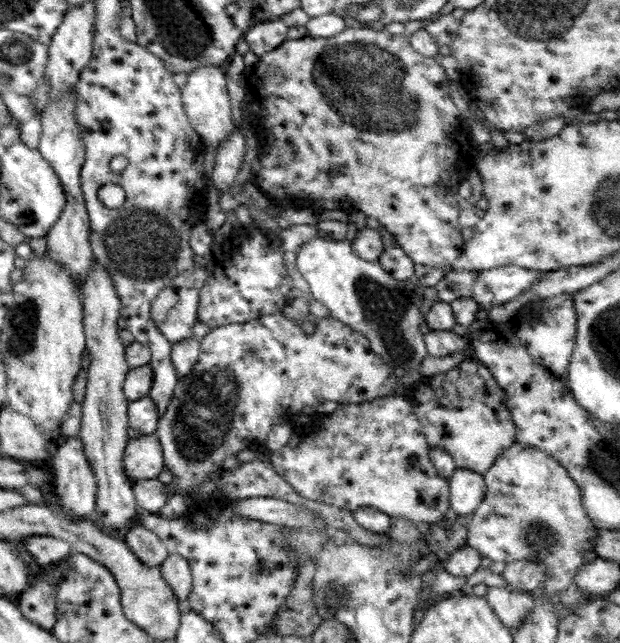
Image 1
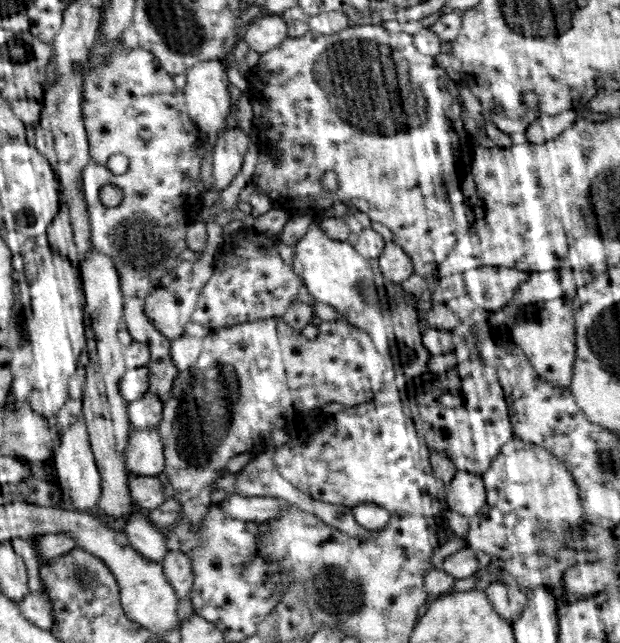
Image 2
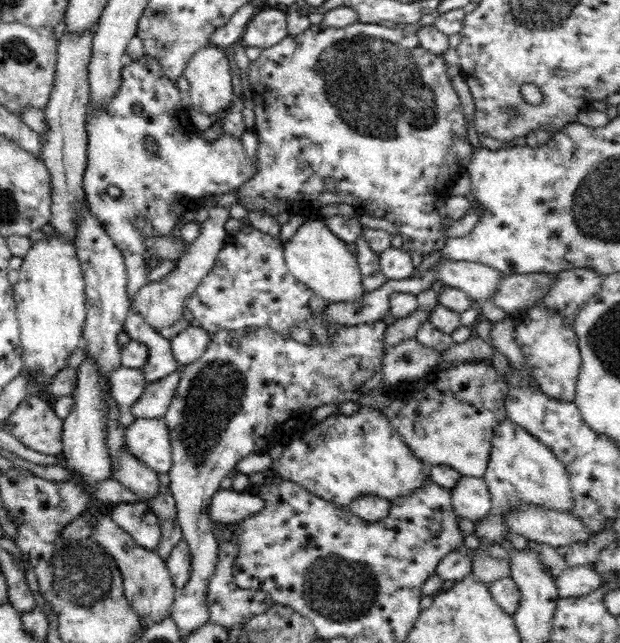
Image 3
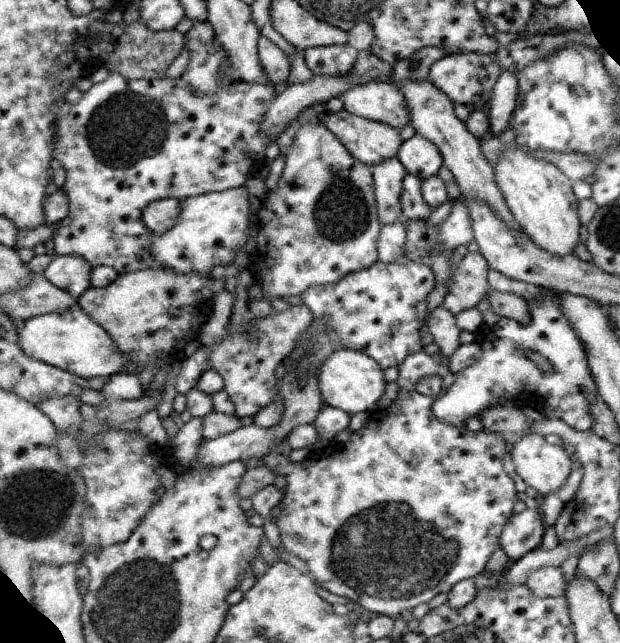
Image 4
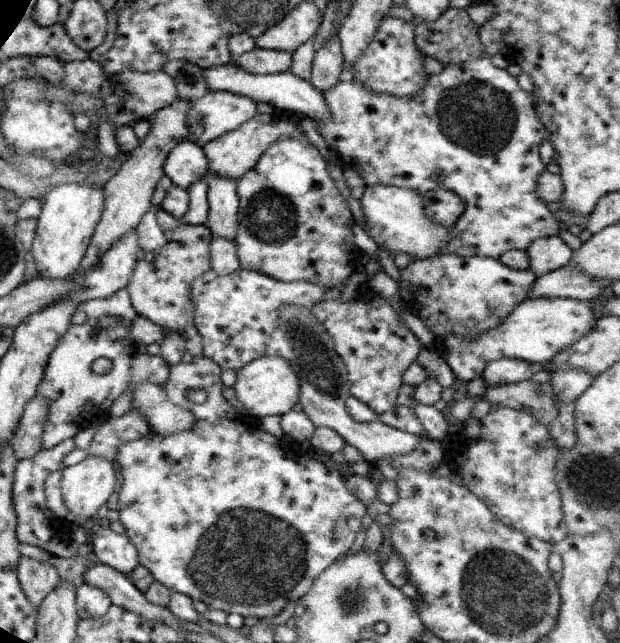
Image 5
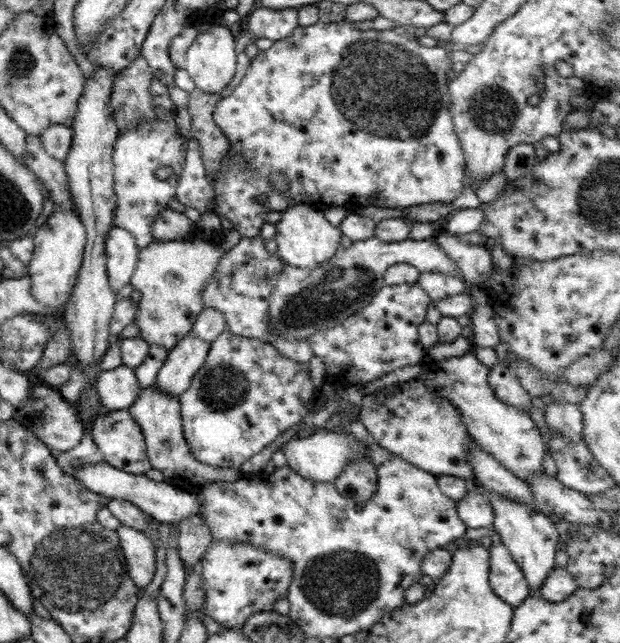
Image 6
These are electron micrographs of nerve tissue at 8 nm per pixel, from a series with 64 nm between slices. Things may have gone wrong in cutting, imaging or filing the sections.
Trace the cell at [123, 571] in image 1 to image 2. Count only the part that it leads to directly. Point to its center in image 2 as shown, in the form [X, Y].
[147, 599]

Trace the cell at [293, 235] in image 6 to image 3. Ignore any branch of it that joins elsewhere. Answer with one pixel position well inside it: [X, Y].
[314, 256]

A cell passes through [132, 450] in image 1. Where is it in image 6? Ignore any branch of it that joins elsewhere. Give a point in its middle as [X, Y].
[157, 413]

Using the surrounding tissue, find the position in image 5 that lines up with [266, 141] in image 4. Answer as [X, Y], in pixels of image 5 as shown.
[339, 138]

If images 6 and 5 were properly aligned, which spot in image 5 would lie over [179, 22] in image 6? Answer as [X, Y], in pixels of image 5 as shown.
[38, 504]

